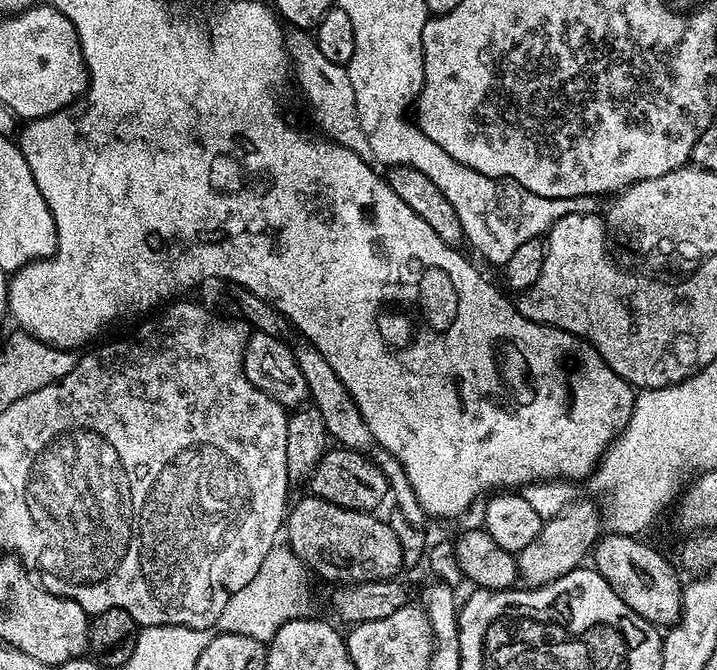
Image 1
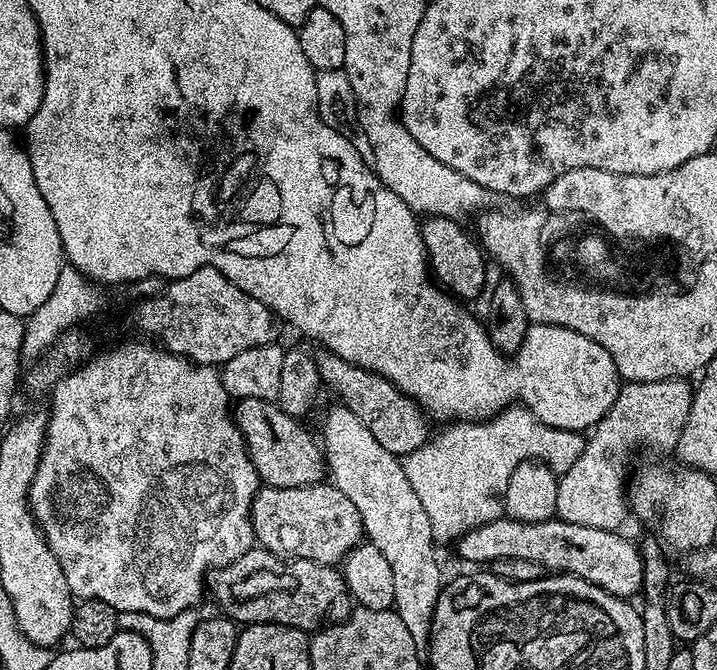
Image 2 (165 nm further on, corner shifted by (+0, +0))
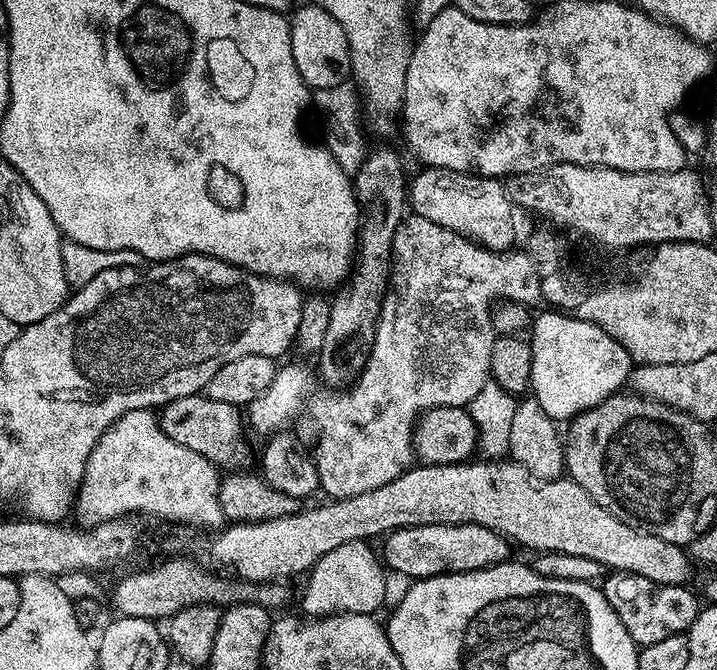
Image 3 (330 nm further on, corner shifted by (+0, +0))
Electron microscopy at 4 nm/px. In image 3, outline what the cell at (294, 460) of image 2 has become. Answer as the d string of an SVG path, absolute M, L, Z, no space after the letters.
M203 394L174 398L174 402L159 409L158 419L160 429L164 431L166 438L174 438L174 442L202 454L210 463L216 465L217 469L244 470L249 467L242 412L237 405L230 402L214 402L214 398Z

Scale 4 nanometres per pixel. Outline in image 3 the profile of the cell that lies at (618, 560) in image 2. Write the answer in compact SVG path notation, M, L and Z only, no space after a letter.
M415 524L413 528L397 528L383 537L382 560L393 572L424 580L428 576L444 576L448 572L469 572L493 568L509 559L509 541L494 530L477 524Z

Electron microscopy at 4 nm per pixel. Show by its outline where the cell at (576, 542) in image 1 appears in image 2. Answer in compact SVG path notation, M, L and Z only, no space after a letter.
M684 378L674 380L659 380L658 382L628 382L621 387L618 398L614 398L614 406L591 429L588 441L580 452L580 457L563 469L559 477L558 506L556 516L561 520L569 520L571 524L590 526L598 530L615 532L621 526L624 515L629 515L630 505L626 499L626 481L628 476L628 459L639 448L661 448L668 454L675 453L678 438L682 438L682 426L686 426L686 418L690 415L692 405L693 385Z

